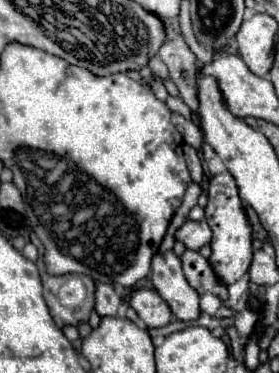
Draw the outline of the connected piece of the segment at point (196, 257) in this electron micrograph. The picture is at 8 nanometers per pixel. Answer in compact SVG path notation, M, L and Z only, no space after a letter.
M185 251L183 257L183 273L189 281L189 285L199 293L199 295L205 295L205 293L213 293L217 295L219 299L227 301L229 299L229 291L227 291L227 285L223 285L223 281L219 279L219 275L215 273L215 269L211 267L209 259L205 259L199 251Z

